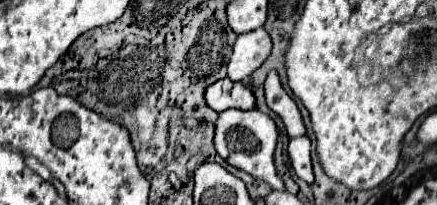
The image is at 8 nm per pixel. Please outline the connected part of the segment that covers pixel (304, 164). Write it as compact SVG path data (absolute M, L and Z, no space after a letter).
M308 136L292 138L288 142L288 158L290 158L290 166L296 172L296 176L302 178L306 184L312 184L314 174L312 174L312 162L310 162L310 140L308 140Z

